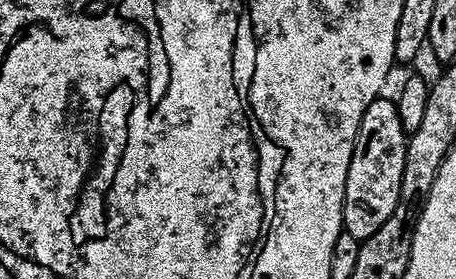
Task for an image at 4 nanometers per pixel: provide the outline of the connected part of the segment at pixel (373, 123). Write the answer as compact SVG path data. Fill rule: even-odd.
M391 97L376 98L362 112L362 124L350 156L350 172L346 172L344 193L343 233L358 239L369 238L390 220L390 212L398 205L398 192L402 188L402 168L406 156L406 131L398 120L398 108Z

